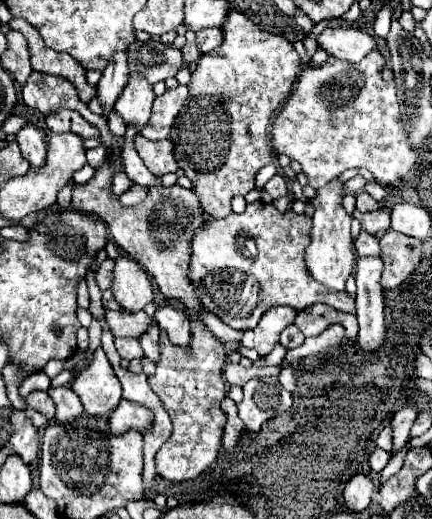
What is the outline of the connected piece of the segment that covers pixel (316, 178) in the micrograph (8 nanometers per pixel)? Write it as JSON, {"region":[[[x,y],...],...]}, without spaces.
{"region":[[[374,49],[358,65],[330,57],[326,65],[302,71],[298,87],[272,123],[272,143],[278,153],[302,165],[310,187],[320,189],[352,167],[368,169],[380,185],[384,173],[412,169],[412,145],[402,129],[396,83],[380,77],[384,65],[382,53]]]}

